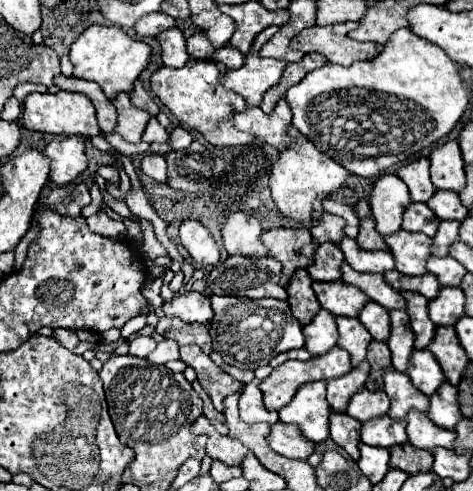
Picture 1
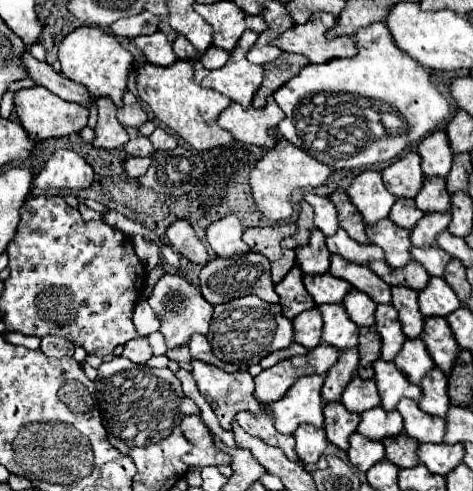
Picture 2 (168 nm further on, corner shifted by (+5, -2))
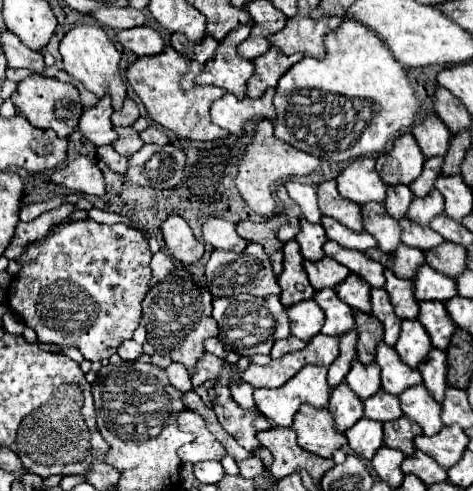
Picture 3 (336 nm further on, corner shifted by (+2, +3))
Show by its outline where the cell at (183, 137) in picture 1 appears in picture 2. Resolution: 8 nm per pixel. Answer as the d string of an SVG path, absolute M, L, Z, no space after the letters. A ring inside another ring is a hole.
M157 127L157 129L149 135L149 139L151 139L151 143L155 145L155 149L175 149L175 147L177 147L177 139L175 139L169 131L165 131L165 129L161 129L161 127Z

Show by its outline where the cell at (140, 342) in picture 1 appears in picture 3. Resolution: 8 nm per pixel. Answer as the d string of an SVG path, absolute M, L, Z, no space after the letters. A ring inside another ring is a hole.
M126 340L120 348L118 348L118 356L122 360L136 360L138 356L142 356L142 346L136 344L134 340Z

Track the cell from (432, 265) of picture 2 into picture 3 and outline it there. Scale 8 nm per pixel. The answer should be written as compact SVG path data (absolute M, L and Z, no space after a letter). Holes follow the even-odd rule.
M400 218L400 226L402 226L402 242L406 246L428 250L428 248L434 248L444 242L444 238L438 232L434 232L430 226L416 224L408 218Z

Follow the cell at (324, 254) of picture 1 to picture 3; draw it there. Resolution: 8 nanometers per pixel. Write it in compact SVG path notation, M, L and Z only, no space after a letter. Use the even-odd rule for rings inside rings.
M300 220L300 232L296 236L298 244L300 244L300 250L302 250L302 256L306 260L318 260L324 256L324 242L328 240L326 238L326 232L320 224L310 224L308 220Z

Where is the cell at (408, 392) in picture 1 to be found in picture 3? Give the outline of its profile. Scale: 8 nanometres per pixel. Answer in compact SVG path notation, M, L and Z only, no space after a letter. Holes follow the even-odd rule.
M384 342L378 344L376 362L382 368L382 388L390 394L402 394L406 388L422 384L422 374L406 366L394 348L388 348Z

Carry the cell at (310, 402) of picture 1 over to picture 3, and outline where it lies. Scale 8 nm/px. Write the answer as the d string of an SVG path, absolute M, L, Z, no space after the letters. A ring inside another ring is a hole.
M304 366L292 380L288 380L284 386L280 388L256 388L254 390L254 400L258 410L270 418L272 422L276 422L278 426L290 426L290 422L294 420L294 414L300 410L300 406L304 402L316 406L316 408L326 408L328 398L330 398L330 386L326 384L326 368L324 366Z

